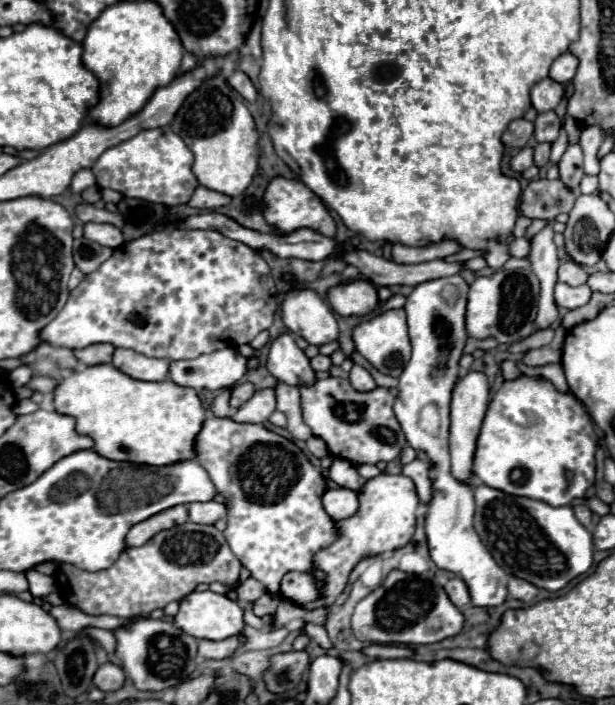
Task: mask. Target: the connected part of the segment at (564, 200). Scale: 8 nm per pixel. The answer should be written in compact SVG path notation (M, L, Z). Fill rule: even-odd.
M537 179L537 181L531 181L523 195L521 195L521 213L531 217L531 219L555 219L559 213L569 213L573 209L573 203L575 203L577 195L575 191L571 191L561 179L555 179L555 181L549 181L549 179Z

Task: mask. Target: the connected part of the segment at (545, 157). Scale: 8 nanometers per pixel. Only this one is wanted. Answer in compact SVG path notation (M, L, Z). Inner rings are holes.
M537 143L537 147L535 147L535 165L545 167L549 163L549 153L551 153L551 143Z

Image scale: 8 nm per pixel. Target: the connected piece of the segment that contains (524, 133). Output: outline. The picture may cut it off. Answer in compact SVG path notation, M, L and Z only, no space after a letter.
M515 119L515 121L509 125L509 129L505 131L503 143L505 143L507 147L517 147L517 149L521 149L521 147L527 145L527 141L529 141L531 135L533 135L533 123L527 121L527 119Z

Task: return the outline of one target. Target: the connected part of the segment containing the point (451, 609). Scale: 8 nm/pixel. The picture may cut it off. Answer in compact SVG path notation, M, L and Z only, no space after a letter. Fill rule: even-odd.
M393 569L383 585L373 589L367 597L363 597L353 613L351 629L353 635L363 643L403 643L403 645L419 645L419 643L437 643L447 637L457 635L463 629L465 617L451 603L445 589L427 579L423 575L405 573Z

